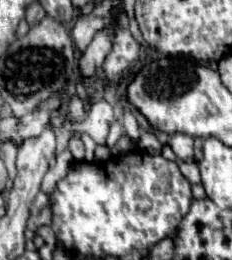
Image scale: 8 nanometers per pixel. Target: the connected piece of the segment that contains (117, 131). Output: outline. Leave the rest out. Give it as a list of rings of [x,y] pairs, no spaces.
[[[113,121],[111,129],[109,129],[109,135],[107,135],[107,147],[113,147],[123,135],[125,135],[125,129],[123,129],[121,121]]]

